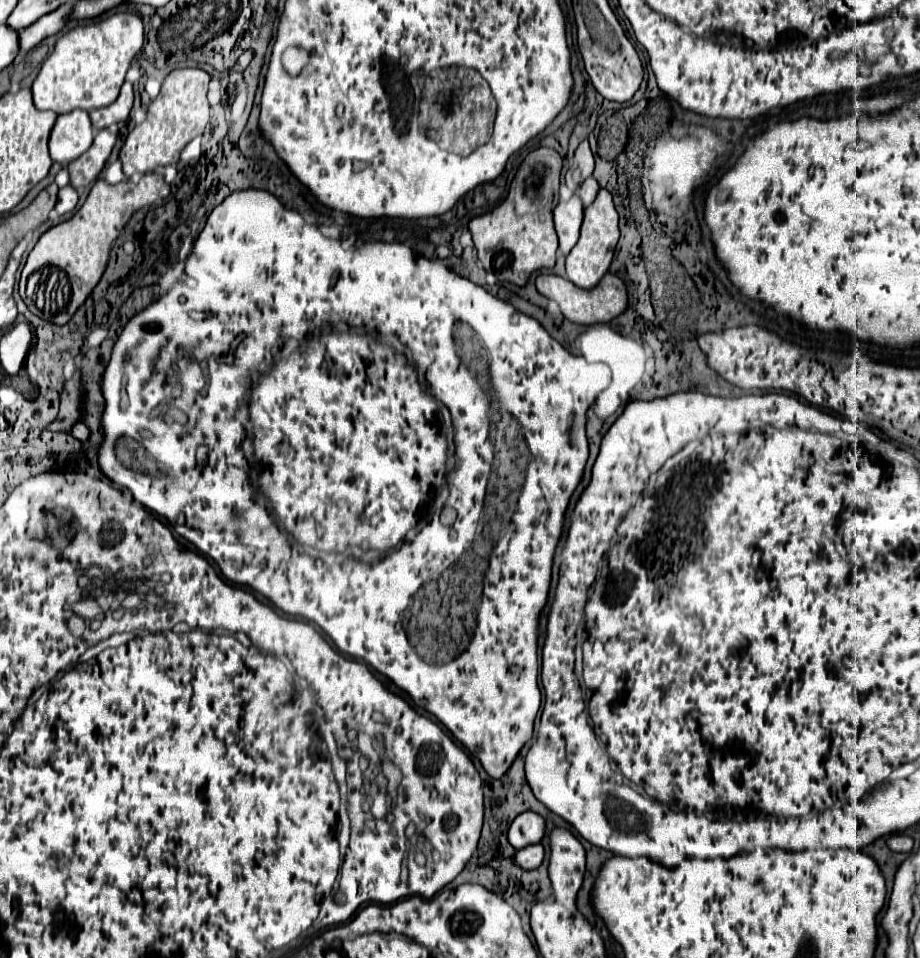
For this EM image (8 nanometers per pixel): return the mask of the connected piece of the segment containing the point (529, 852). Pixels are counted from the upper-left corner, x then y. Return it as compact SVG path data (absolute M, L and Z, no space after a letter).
M541 843L529 845L515 853L515 861L523 869L537 869L543 863L543 859L545 859L545 847Z

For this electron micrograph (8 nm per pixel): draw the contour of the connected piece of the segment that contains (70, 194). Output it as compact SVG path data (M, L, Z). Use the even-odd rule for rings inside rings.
M71 185L59 189L59 199L57 199L55 211L57 211L59 215L65 215L65 213L75 211L75 207L77 207L77 191L75 191Z

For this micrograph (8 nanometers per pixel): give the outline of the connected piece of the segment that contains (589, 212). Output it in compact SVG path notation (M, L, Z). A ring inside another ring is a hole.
M599 189L597 199L585 207L585 219L581 225L581 237L577 241L577 245L571 249L571 253L567 255L567 277L581 289L593 289L601 277L609 271L611 259L613 259L613 251L619 239L619 215L615 211L611 193L607 189Z

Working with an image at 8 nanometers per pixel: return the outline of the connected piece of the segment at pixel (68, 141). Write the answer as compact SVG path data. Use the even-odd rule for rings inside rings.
M75 109L57 117L49 139L49 153L53 161L69 165L73 159L83 155L91 147L91 143L93 127L89 121L89 113L83 109Z

